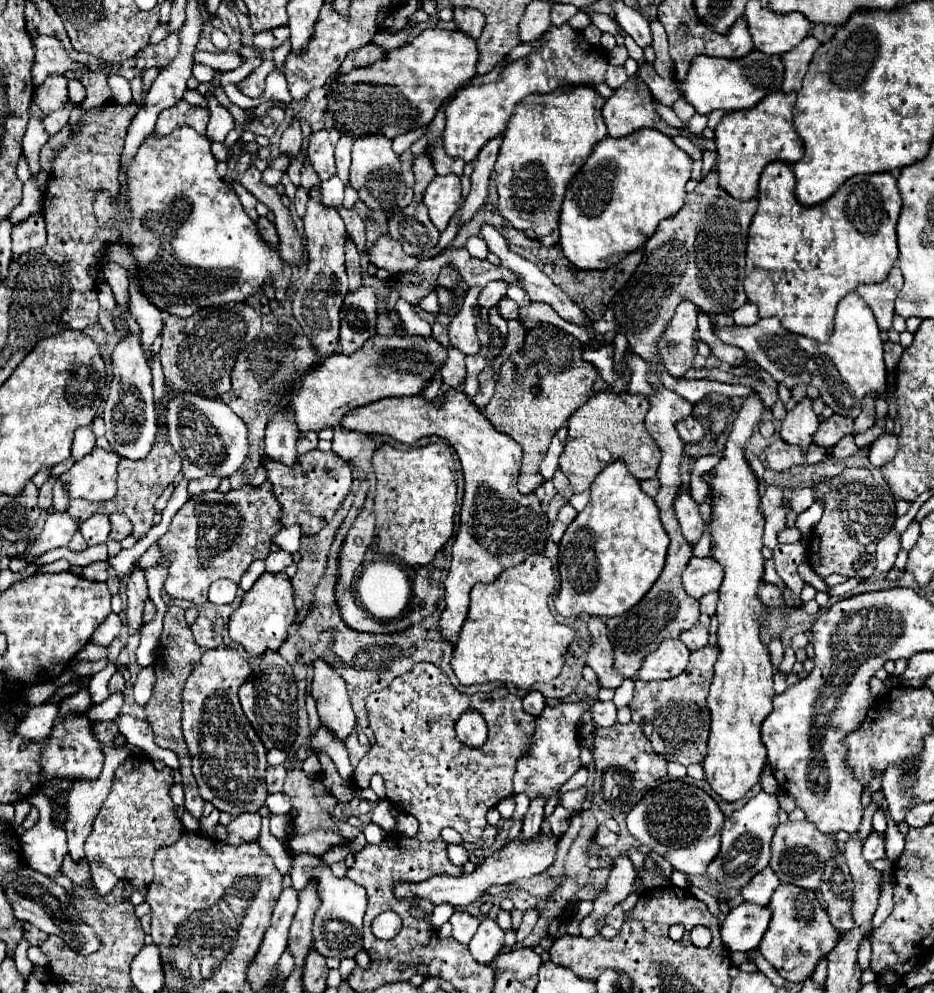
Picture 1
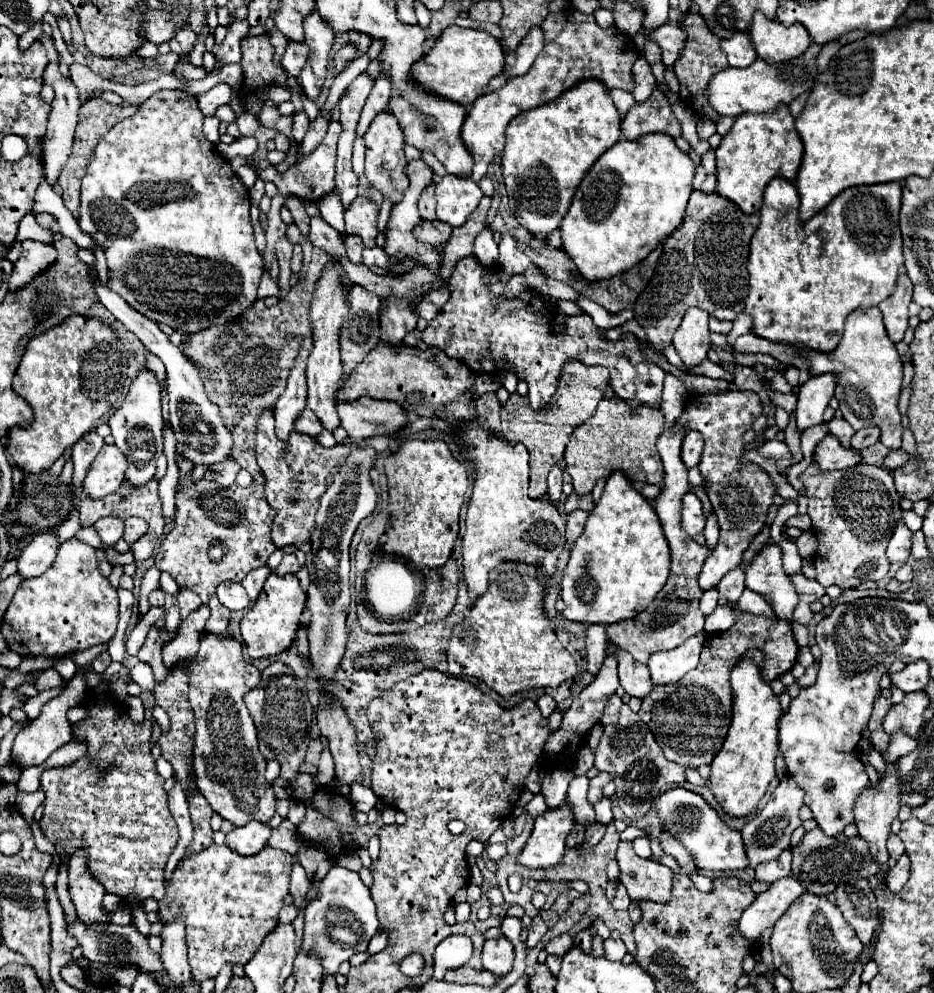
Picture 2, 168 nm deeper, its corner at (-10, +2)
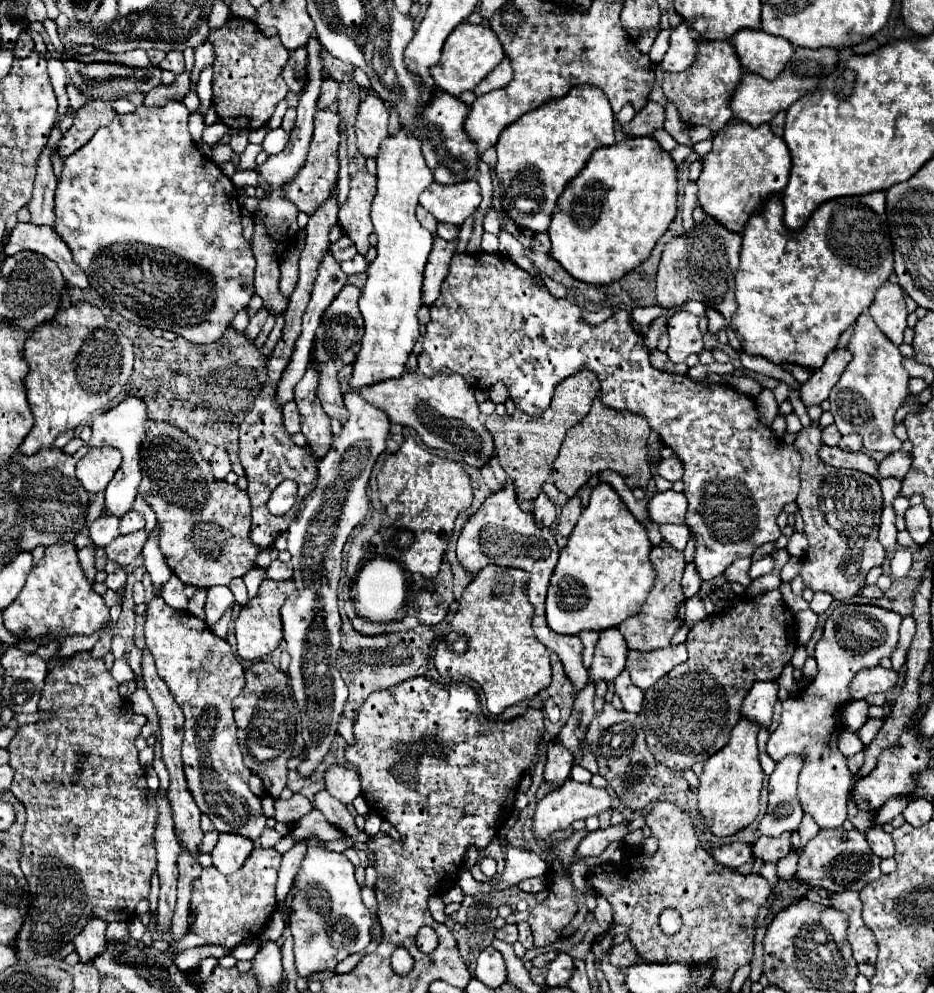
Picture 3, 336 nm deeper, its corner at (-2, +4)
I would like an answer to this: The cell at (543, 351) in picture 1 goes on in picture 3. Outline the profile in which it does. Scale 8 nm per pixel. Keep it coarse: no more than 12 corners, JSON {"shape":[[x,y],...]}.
{"shape":[[584,369],[550,407],[486,417],[518,501],[538,497],[562,439],[586,417],[598,377]]}

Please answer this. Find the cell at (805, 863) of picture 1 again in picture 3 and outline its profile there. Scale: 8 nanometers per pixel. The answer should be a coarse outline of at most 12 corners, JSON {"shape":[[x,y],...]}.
{"shape":[[820,829],[796,877],[830,893],[878,879],[864,833]]}

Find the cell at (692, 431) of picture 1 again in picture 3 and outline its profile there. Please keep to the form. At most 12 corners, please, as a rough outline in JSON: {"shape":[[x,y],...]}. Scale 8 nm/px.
{"shape":[[672,453],[660,463],[658,473],[668,481],[684,475],[684,463]]}

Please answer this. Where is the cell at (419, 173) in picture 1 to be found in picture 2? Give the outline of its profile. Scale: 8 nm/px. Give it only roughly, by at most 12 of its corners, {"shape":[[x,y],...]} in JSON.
{"shape":[[434,185],[424,189],[418,201],[420,215],[434,221]]}

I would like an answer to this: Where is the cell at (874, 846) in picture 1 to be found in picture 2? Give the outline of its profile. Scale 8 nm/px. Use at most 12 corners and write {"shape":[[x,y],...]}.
{"shape":[[898,835],[888,837],[888,853],[892,859],[904,855],[904,843]]}

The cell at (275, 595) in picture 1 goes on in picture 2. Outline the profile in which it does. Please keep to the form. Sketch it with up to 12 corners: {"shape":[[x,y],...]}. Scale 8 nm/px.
{"shape":[[270,573],[240,621],[252,659],[286,651],[306,593]]}

